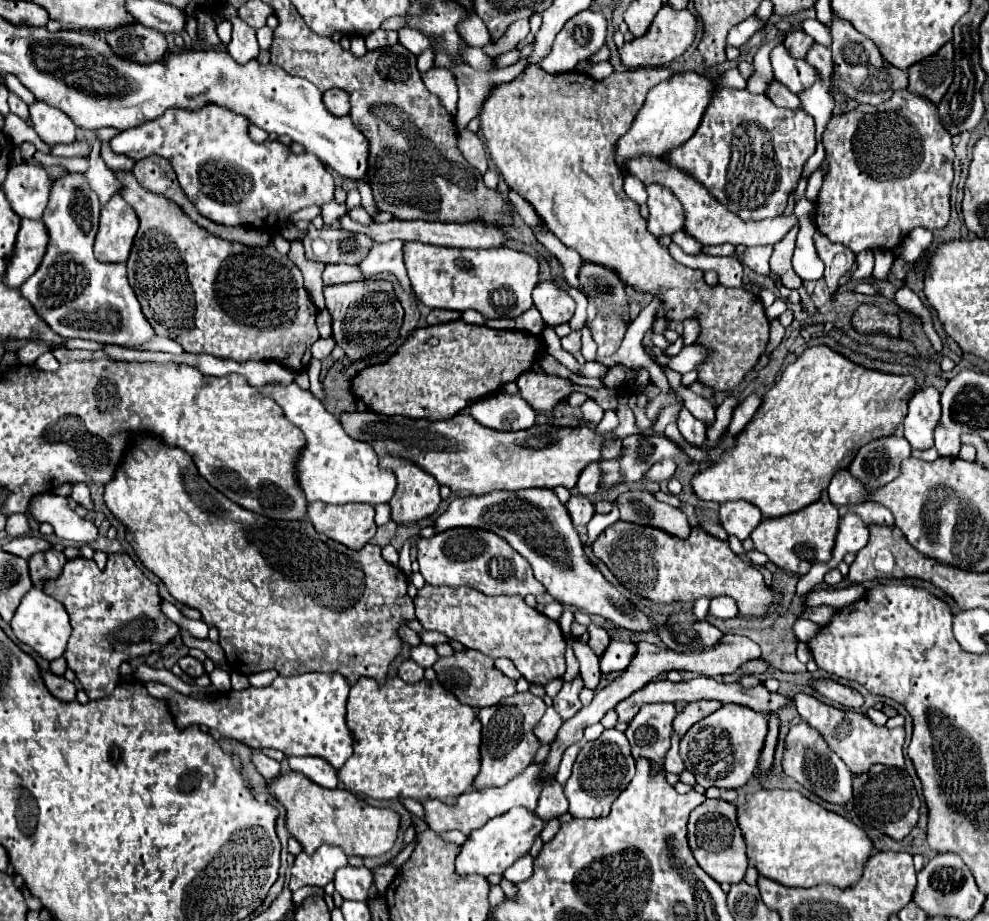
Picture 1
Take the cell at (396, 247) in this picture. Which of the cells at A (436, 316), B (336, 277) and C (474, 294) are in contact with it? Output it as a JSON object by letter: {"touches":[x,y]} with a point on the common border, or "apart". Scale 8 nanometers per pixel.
{"A":"apart","B":{"touches":[361,271]},"C":{"touches":[405,267]}}

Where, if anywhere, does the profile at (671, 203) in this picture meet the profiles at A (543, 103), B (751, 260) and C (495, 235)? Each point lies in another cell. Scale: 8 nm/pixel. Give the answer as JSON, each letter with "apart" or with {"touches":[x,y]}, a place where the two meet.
{"A":{"touches":[646,222]},"B":"apart","C":"apart"}

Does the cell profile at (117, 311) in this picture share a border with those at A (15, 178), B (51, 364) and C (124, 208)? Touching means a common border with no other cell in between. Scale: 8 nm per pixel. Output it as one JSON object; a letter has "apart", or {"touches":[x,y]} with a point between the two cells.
{"A":{"touches":[48,199]},"B":"apart","C":{"touches":[94,243]}}

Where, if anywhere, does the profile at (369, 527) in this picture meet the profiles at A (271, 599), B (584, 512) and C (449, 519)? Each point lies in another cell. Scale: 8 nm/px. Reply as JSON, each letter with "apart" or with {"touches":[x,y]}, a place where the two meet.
{"A":{"touches":[333,539]},"B":"apart","C":"apart"}

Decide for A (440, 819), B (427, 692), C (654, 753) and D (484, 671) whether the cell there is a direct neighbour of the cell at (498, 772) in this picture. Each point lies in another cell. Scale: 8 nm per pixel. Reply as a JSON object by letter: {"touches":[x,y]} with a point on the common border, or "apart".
{"A":{"touches":[502,785]},"B":{"touches":[479,748]},"C":"apart","D":{"touches":[497,703]}}

